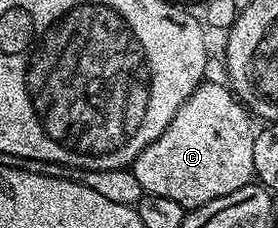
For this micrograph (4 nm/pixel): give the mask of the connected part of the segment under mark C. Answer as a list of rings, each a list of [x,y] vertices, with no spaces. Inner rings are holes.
[[[208,83],[197,86],[194,94],[182,102],[166,130],[130,165],[147,195],[171,198],[185,210],[234,194],[234,190],[253,183],[256,175],[253,117],[236,99],[231,87]]]

